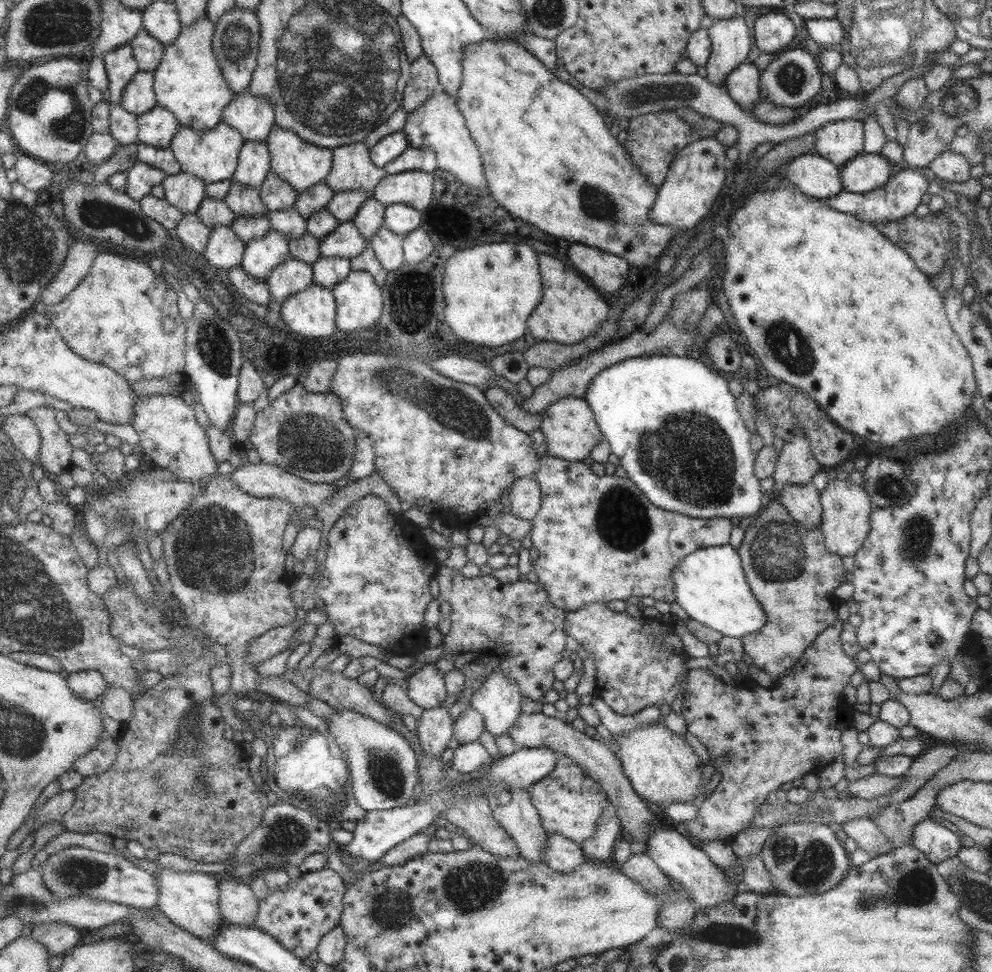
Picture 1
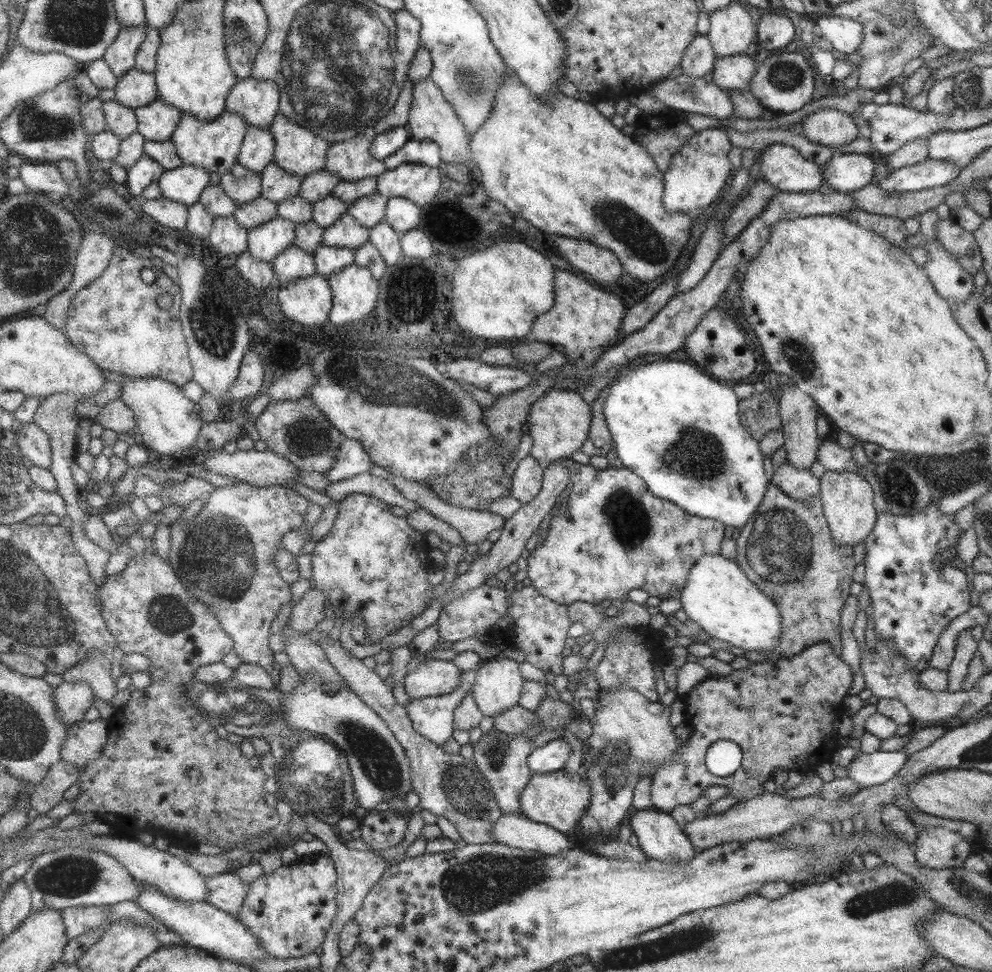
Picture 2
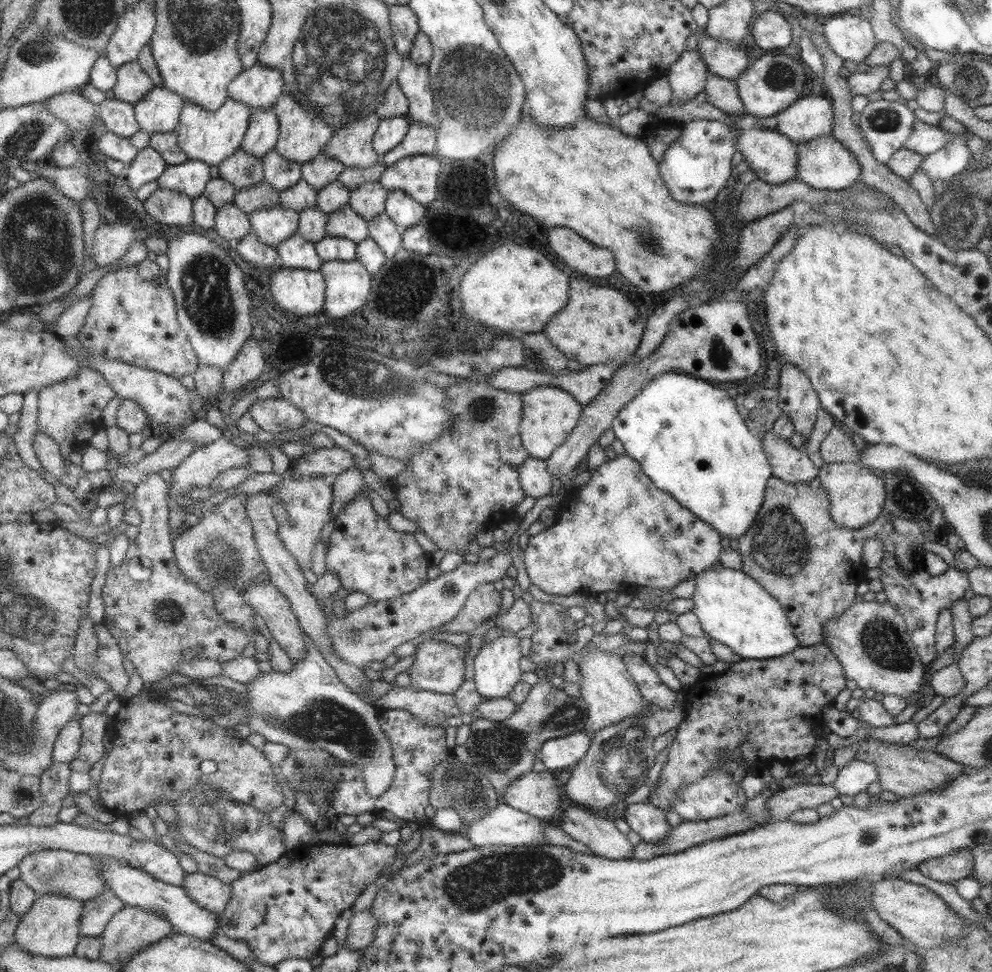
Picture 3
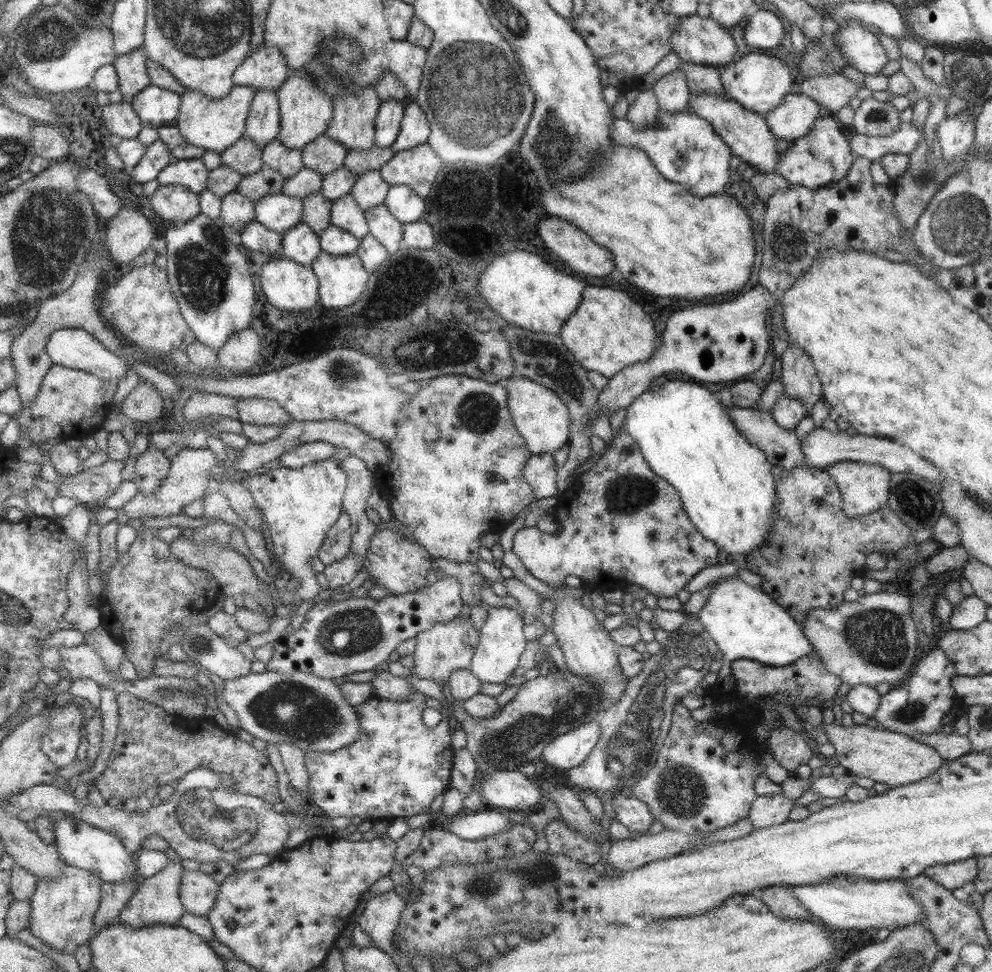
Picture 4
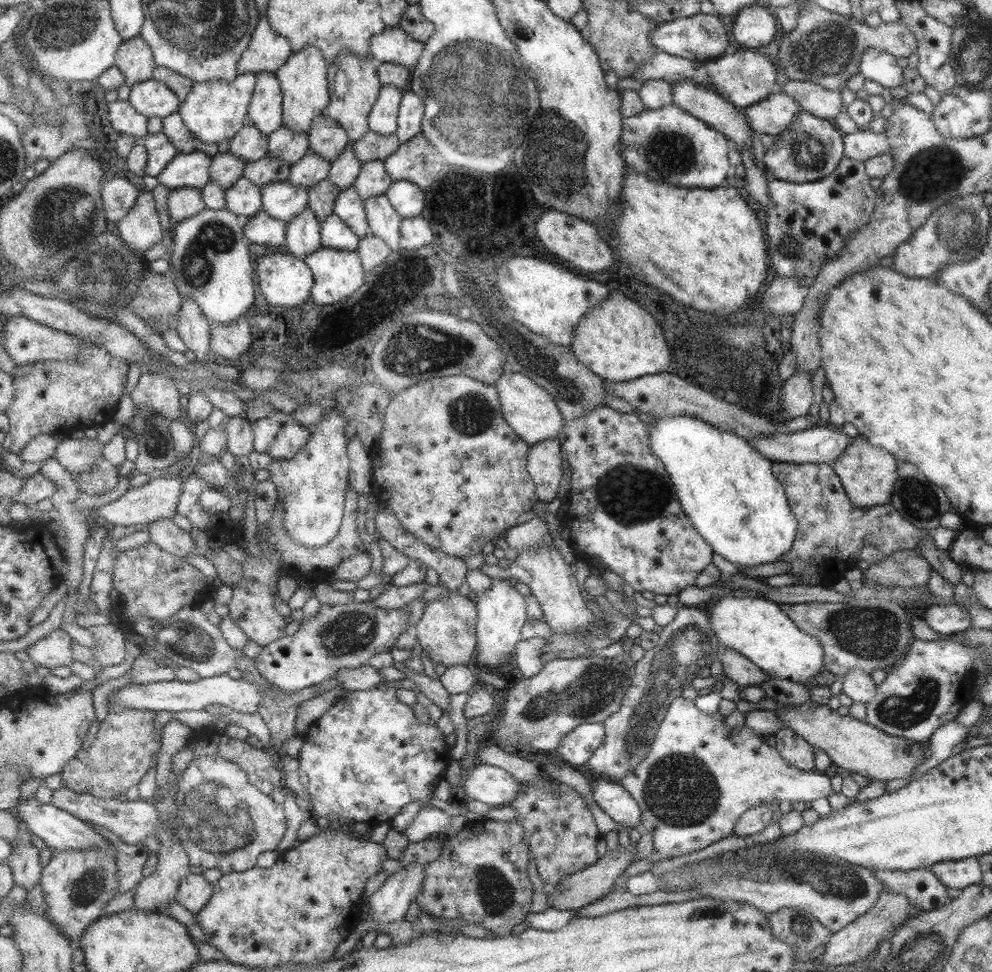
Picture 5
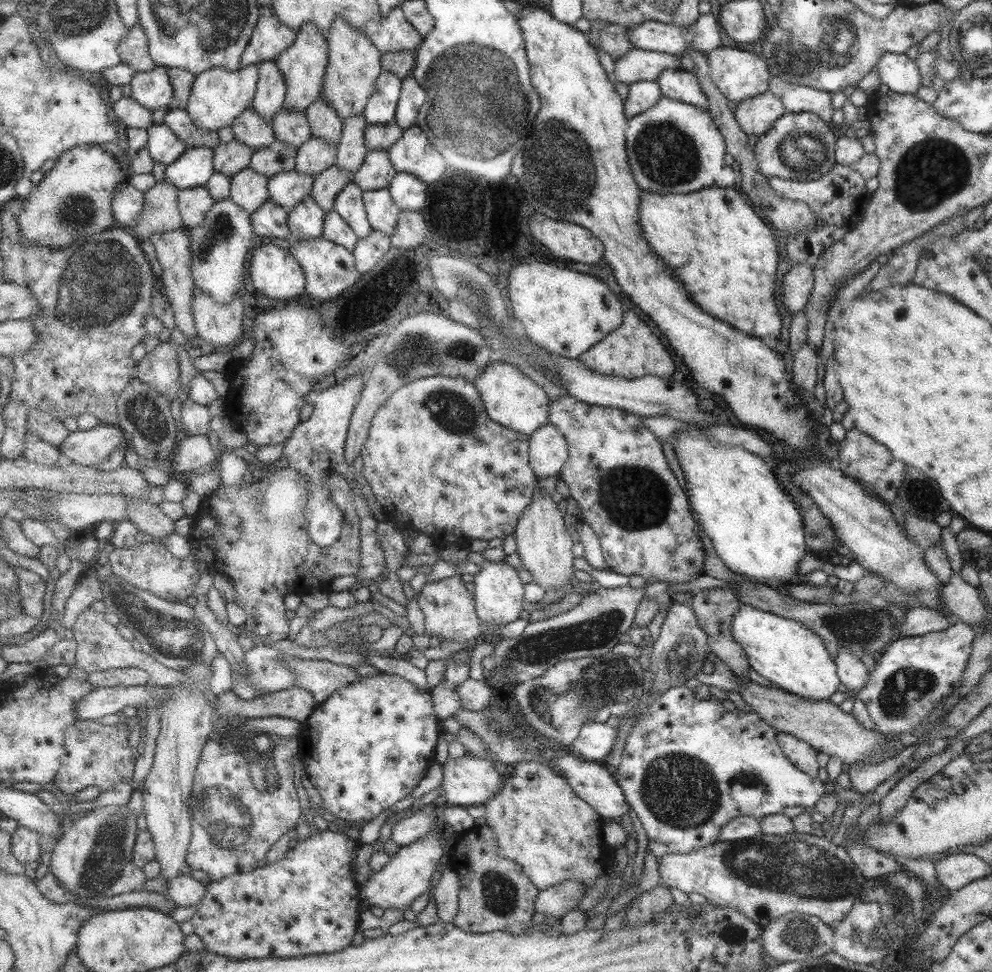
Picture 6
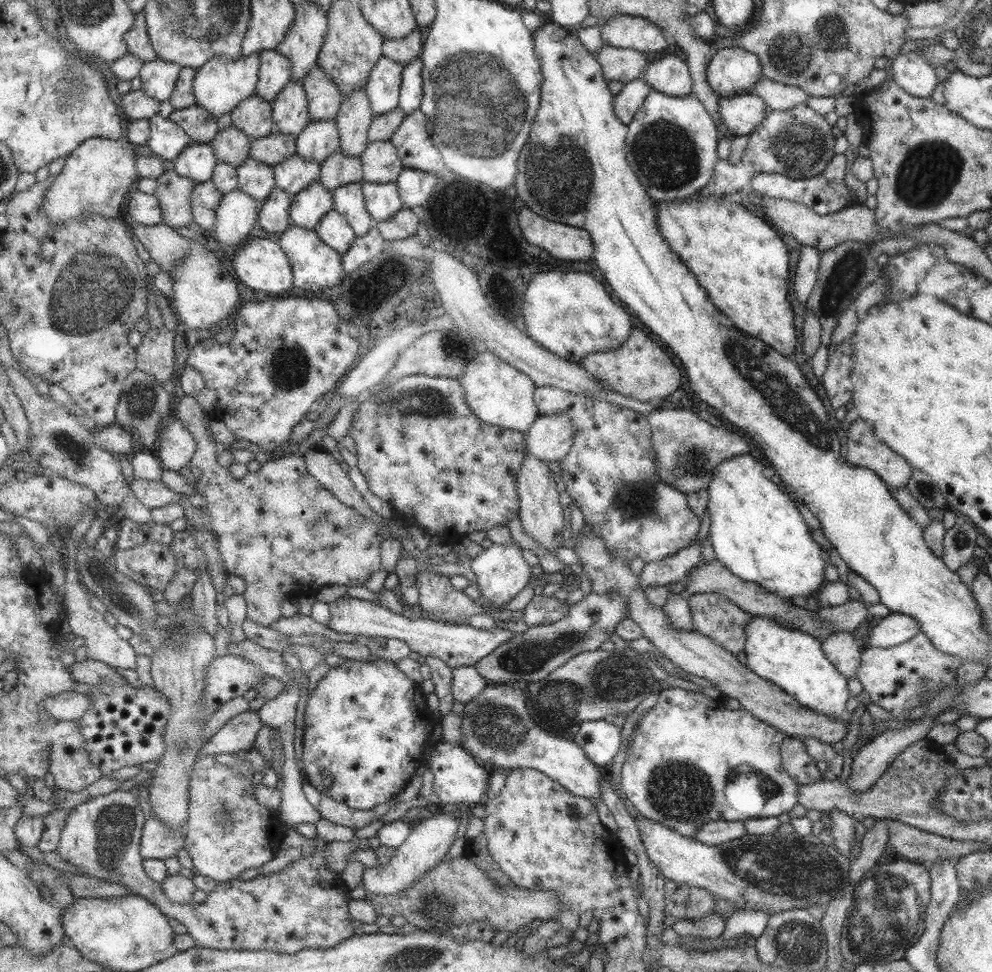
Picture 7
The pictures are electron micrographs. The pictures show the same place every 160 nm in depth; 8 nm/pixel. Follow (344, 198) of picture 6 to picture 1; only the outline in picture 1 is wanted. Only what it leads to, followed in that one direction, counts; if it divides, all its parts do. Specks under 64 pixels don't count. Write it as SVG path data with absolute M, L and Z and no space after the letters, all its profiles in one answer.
M353 221L343 222L320 243L321 257L354 259L365 252L371 242L355 226Z

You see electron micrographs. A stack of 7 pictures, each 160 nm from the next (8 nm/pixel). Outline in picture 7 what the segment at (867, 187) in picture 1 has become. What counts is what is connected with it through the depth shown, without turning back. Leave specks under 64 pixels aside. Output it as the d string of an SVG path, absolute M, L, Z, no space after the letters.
M798 104L787 110L770 110L761 124L749 134L741 160L735 165L719 160L719 166L715 166L715 178L707 186L703 186L703 190L699 190L698 197L705 197L707 194L721 196L741 190L750 184L751 178L761 172L781 174L791 179L820 175L833 157L833 144L837 136L833 136L831 129L832 126L806 104Z

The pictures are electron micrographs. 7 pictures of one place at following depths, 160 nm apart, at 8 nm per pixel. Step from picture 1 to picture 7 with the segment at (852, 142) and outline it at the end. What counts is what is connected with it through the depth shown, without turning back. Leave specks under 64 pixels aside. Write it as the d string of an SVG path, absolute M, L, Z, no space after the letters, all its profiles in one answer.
M752 93L719 97L718 115L720 123L731 135L744 136L753 133L766 117L766 103Z

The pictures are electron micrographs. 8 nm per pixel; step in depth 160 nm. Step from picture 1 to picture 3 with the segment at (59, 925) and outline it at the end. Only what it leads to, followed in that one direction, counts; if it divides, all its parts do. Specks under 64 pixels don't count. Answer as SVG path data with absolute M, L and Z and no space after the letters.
M105 889L97 898L85 904L82 916L82 934L87 937L101 937L111 919L127 905L113 889Z

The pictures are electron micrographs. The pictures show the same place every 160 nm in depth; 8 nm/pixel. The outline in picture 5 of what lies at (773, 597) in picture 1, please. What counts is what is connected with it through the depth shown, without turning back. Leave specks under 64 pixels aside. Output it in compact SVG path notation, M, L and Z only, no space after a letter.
M774 462L772 469L774 477L786 487L786 498L798 521L794 544L787 554L782 556L782 561L789 564L789 572L785 574L793 575L798 580L796 584L831 588L834 582L843 578L843 574L847 574L847 570L859 566L859 550L863 550L863 546L875 545L882 555L887 556L895 551L912 550L917 542L922 540L922 536L931 531L919 530L914 523L907 522L890 502L872 507L856 507L846 495L841 479L829 464Z

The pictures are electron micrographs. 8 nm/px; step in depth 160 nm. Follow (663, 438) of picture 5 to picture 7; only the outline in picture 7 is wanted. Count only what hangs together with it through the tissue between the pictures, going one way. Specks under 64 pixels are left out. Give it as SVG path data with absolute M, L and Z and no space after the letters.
M751 454L732 456L718 466L712 482L703 490L703 493L708 495L706 509L711 521L707 539L714 550L715 558L737 578L758 583L787 600L791 596L813 596L823 586L825 562L819 554L821 550L811 540L807 526L799 516L797 508L793 506L793 501L789 500L776 484L769 482L761 474L761 470L761 464L755 462Z

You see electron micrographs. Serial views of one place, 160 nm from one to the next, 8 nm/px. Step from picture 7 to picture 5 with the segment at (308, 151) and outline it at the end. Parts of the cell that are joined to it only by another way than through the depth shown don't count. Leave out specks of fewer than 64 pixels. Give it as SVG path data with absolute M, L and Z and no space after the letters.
M308 153L301 162L292 166L289 182L295 186L305 186L310 189L319 185L319 182L328 179L331 173L332 162L319 156L319 154Z

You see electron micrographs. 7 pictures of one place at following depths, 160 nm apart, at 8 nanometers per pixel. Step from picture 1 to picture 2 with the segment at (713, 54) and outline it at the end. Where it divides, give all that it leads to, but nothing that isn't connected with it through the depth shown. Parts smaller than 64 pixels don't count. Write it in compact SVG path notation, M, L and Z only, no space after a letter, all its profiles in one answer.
M733 2L708 15L709 28L706 37L717 57L743 54L751 38L757 35L749 14L739 4Z

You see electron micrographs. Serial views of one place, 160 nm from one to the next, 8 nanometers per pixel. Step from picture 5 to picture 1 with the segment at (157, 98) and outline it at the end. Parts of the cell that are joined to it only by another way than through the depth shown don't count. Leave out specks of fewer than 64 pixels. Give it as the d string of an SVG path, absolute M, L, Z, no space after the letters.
M159 104L139 116L138 125L140 143L159 148L170 148L182 128L175 114Z

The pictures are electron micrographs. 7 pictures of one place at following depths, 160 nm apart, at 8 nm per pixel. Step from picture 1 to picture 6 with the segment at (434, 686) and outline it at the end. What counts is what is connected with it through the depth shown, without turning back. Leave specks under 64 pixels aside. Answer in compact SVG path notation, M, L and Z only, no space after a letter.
M460 575L425 581L417 595L417 604L424 616L425 635L459 643L469 643L469 640L481 636L479 619L475 614L474 593L469 593L463 585Z

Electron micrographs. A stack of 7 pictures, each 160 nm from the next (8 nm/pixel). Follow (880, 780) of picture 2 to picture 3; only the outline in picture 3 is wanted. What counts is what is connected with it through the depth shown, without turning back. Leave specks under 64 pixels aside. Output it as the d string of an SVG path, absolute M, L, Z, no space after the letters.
M852 759L838 770L838 774L830 783L838 796L852 796L866 790L867 785L875 780L877 782L877 771L873 765L867 762Z

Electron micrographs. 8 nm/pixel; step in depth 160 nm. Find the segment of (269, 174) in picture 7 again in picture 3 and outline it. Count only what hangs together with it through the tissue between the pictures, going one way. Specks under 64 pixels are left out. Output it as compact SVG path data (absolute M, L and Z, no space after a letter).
M225 204L218 210L215 232L225 240L235 245L253 232L250 215L239 210L237 204Z

